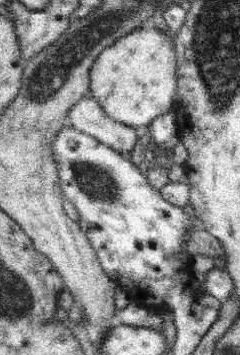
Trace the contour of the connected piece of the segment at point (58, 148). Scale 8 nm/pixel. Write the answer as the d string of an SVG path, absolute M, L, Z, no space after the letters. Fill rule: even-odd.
M70 125L59 129L57 137L51 143L51 152L57 164L62 193L79 213L77 223L91 242L104 272L117 285L126 289L131 302L146 309L151 305L157 307L158 303L167 305L167 309L174 315L176 337L197 337L197 333L206 333L213 321L199 321L201 317L197 317L191 309L195 293L187 293L191 289L183 287L187 285L190 265L193 263L193 256L189 255L184 246L185 233L189 233L193 225L191 216L183 211L183 207L163 200L160 191L149 184L149 179L131 163L129 157L119 154L85 133L72 129Z

